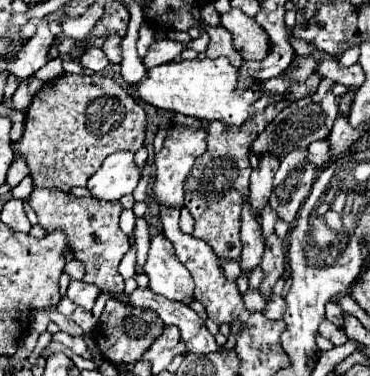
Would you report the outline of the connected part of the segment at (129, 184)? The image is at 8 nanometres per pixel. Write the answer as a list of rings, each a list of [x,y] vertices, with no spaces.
[[[119,151],[103,161],[103,167],[87,181],[87,189],[91,197],[97,201],[119,201],[123,195],[133,193],[137,183],[139,183],[139,169],[133,163],[133,155],[129,151]]]

